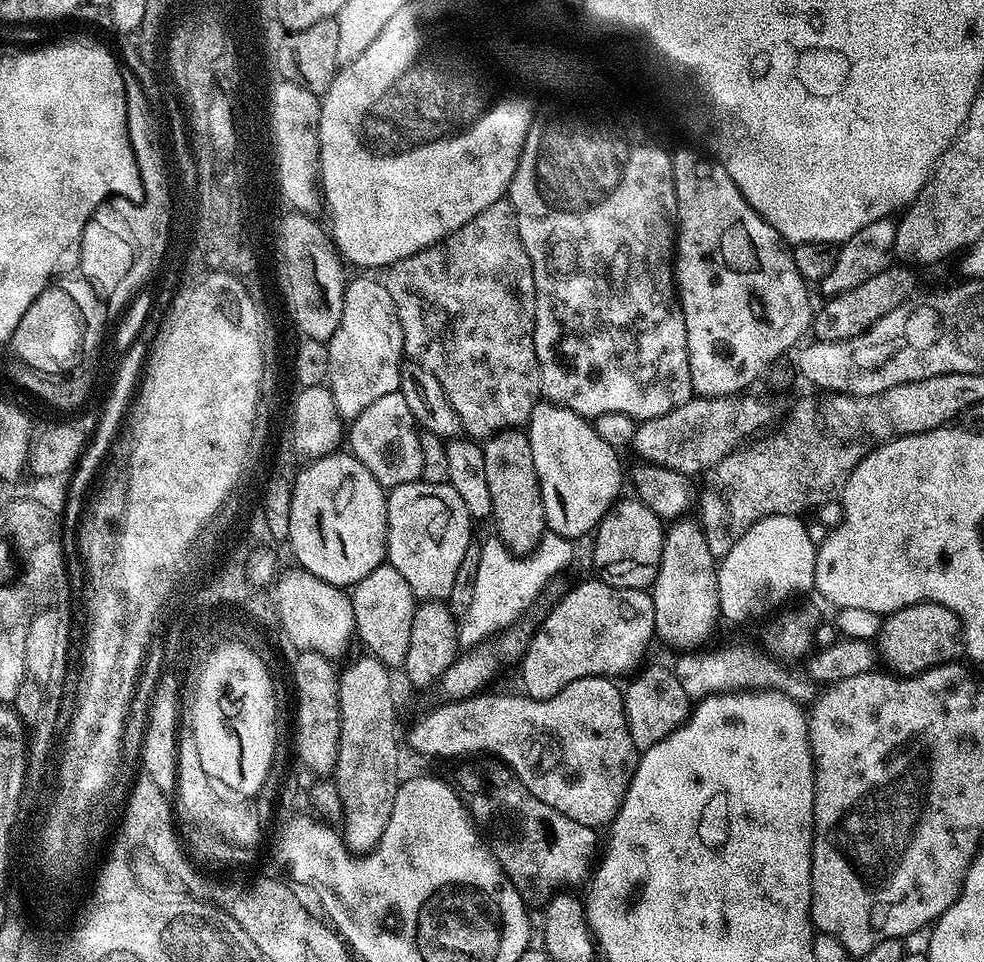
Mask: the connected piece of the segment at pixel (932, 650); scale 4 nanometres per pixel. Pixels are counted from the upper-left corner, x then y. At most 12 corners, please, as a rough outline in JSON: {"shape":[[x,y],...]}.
{"shape":[[941,604],[887,613],[878,648],[901,676],[965,655]]}

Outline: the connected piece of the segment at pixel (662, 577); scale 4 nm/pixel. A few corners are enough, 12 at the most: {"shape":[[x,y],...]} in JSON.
{"shape":[[695,519],[667,525],[656,636],[699,644],[721,619],[718,562]]}

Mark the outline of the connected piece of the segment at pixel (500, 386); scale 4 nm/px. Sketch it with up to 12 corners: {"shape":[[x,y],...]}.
{"shape":[[507,198],[383,269],[404,355],[463,431],[541,403]]}

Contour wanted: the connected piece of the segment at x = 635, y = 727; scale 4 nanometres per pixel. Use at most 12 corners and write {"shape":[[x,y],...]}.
{"shape":[[671,667],[631,677],[623,694],[630,738],[643,750],[688,719]]}

